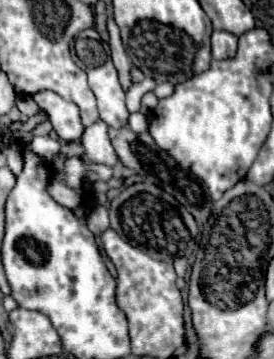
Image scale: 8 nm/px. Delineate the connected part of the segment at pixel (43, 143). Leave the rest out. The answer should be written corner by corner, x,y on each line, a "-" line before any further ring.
37,136
37,138
33,138
33,142
31,142
33,154
41,156
41,158
47,160
47,162
51,162
51,158
59,154
59,148
61,148
59,140
55,140
55,138
51,138
51,136
45,136
45,138
43,138
43,136

